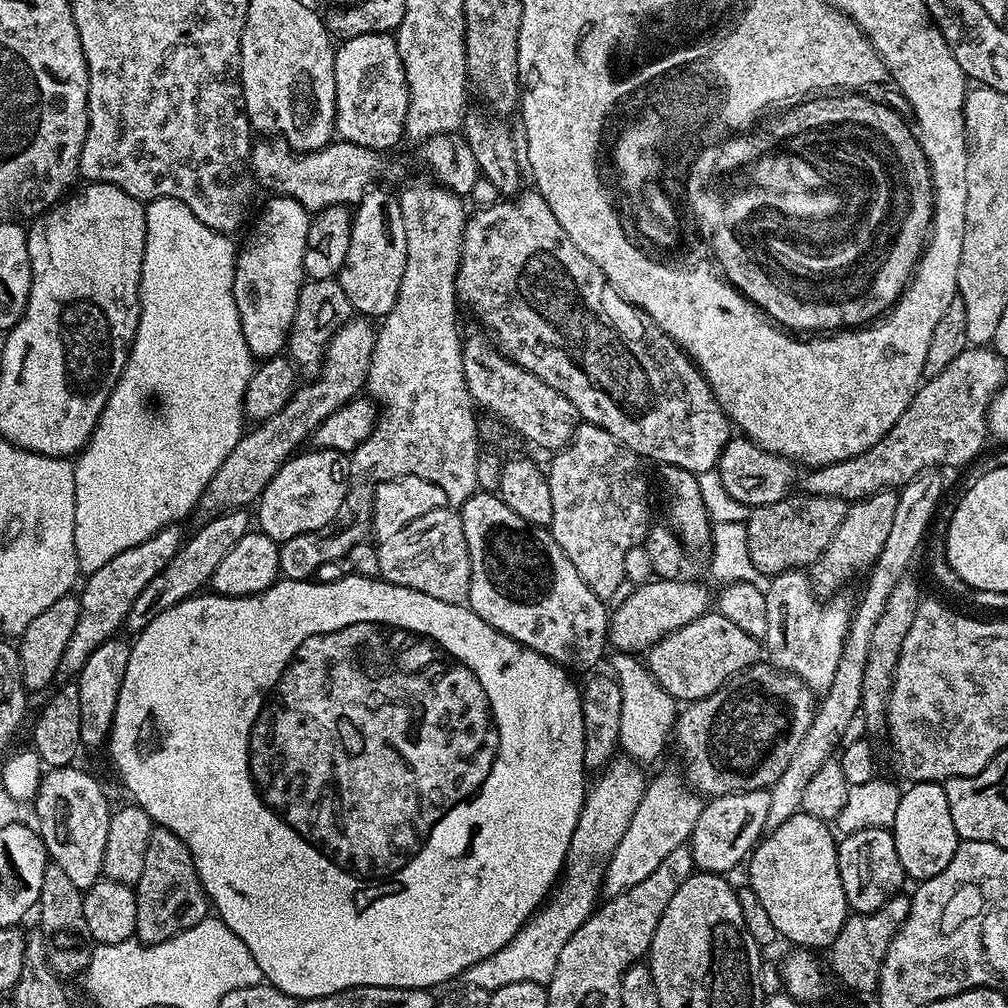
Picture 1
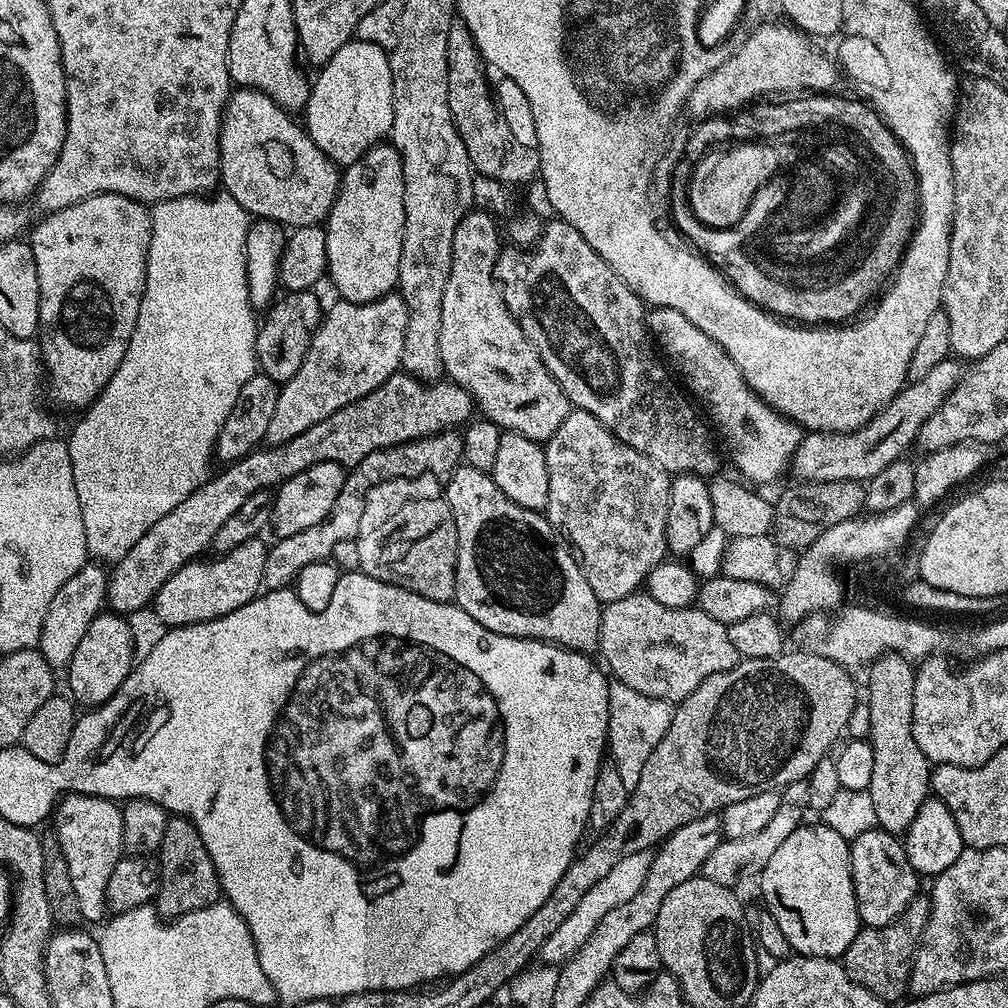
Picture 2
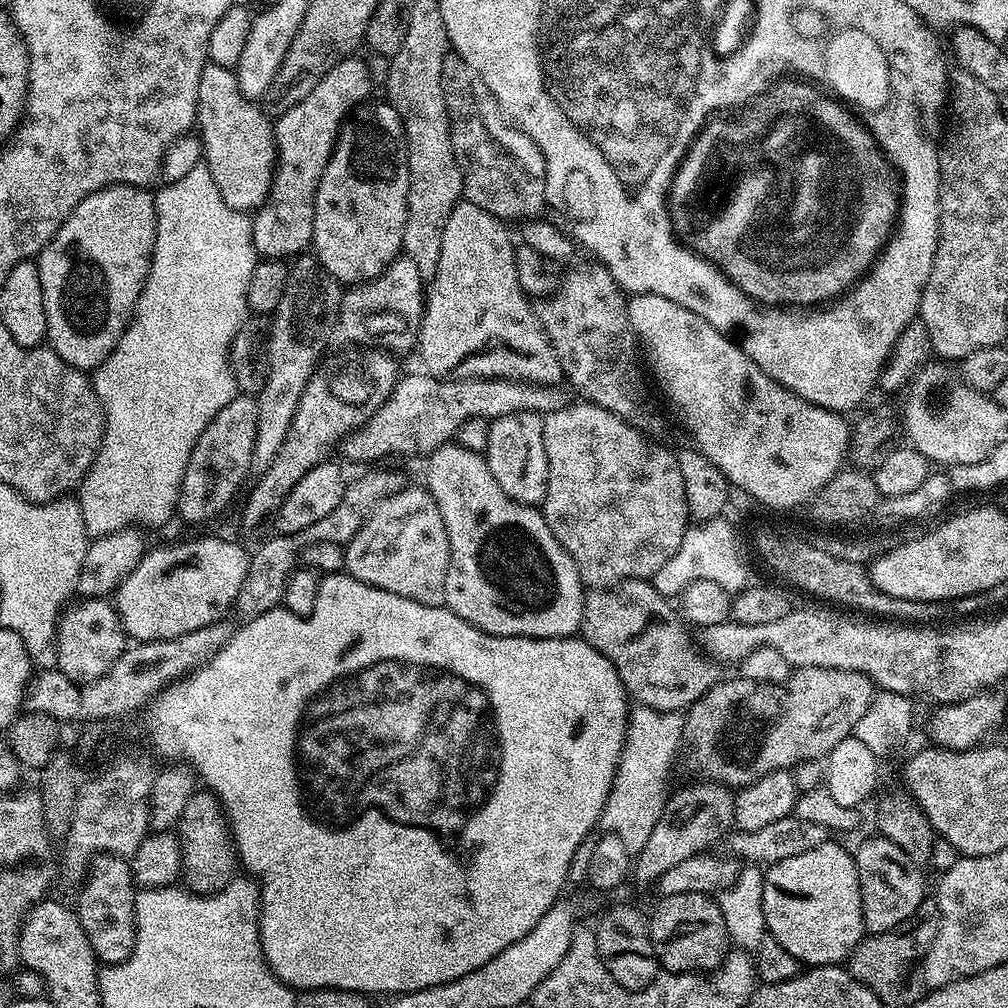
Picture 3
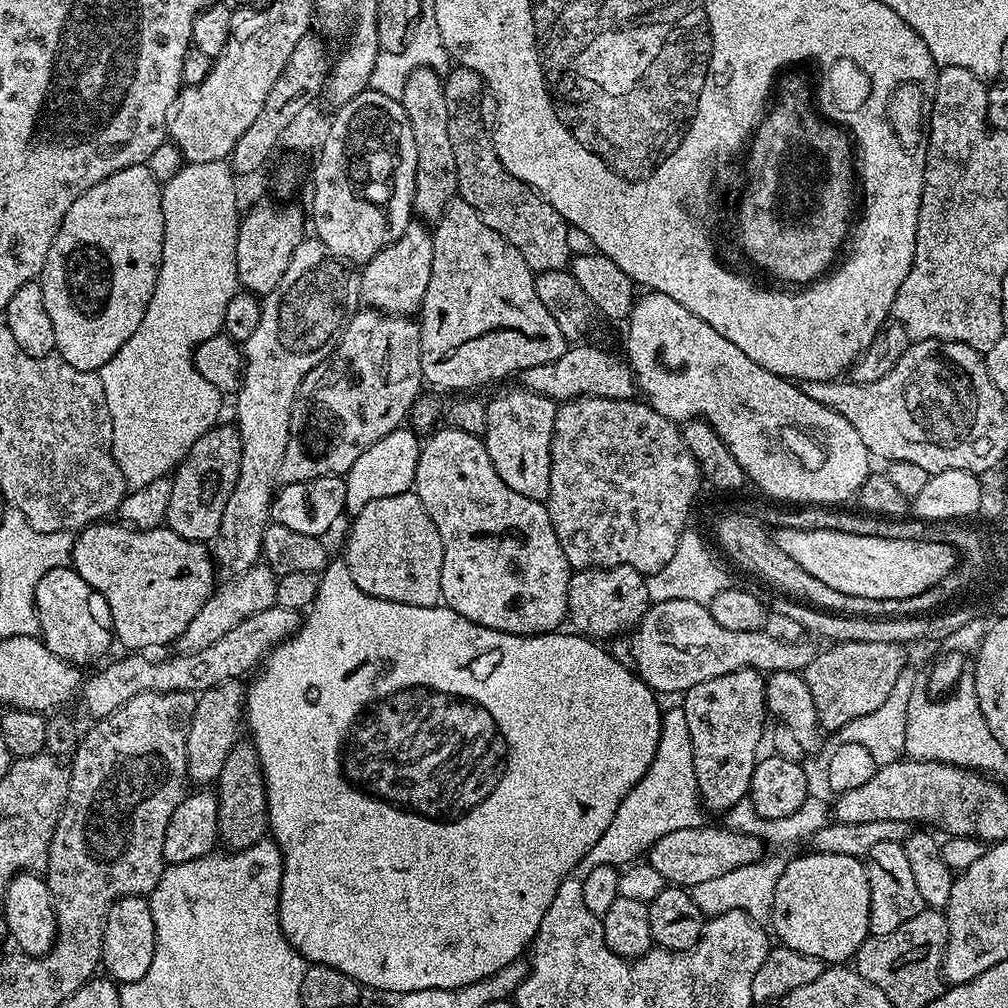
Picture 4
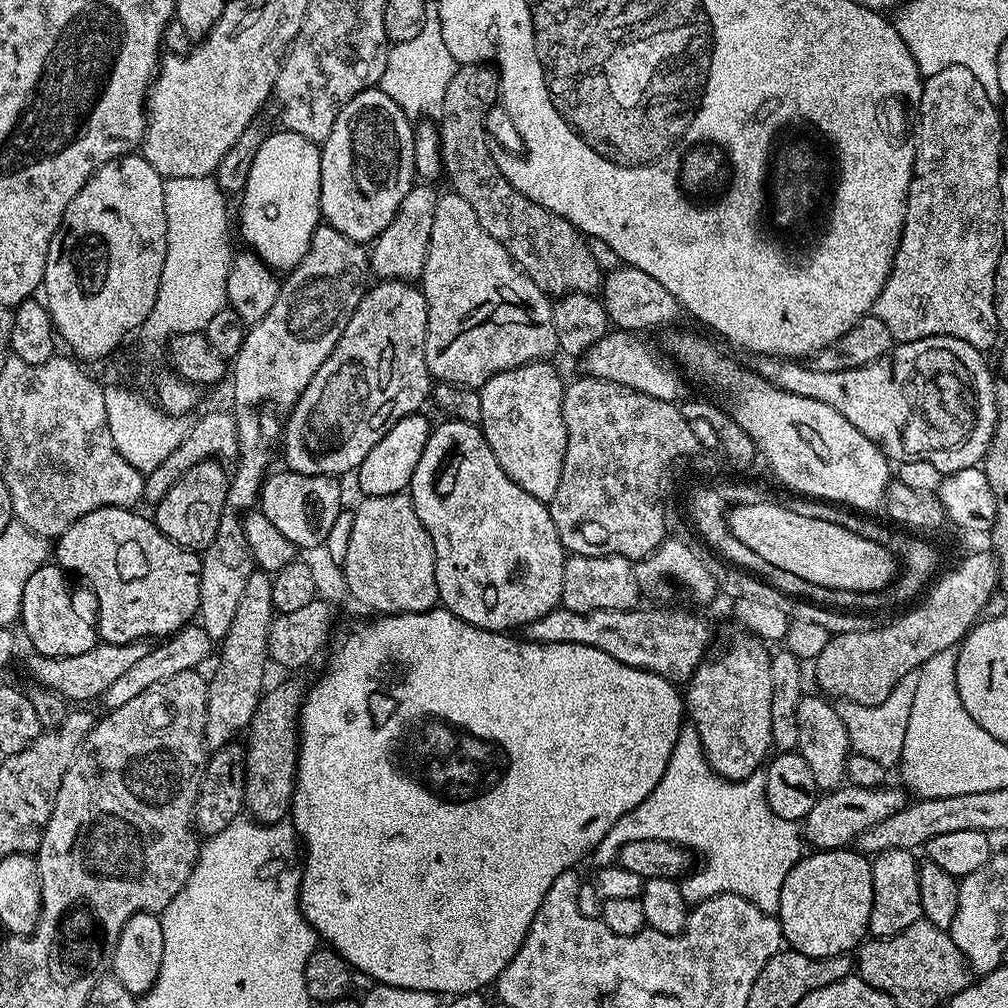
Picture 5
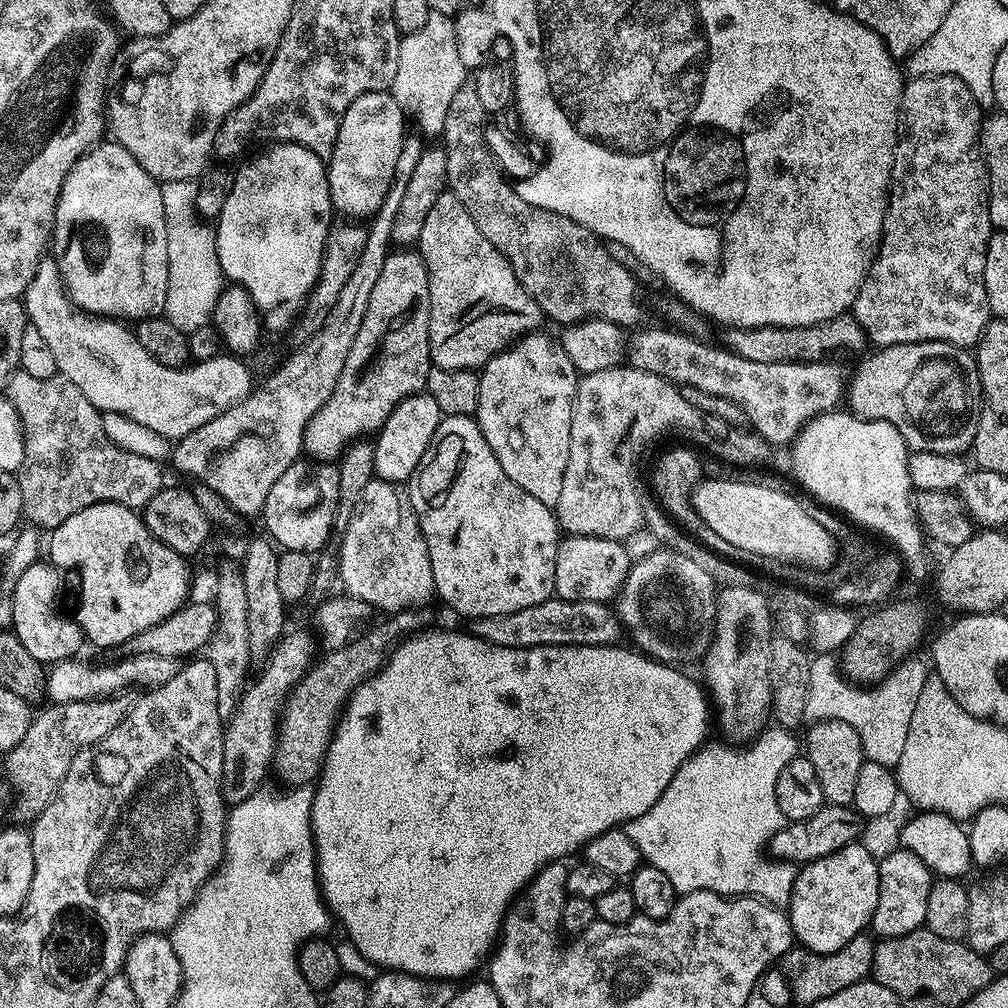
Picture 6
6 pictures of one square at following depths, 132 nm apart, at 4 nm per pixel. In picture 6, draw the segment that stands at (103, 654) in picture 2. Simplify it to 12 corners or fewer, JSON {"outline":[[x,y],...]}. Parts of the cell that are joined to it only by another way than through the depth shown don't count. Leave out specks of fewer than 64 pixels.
{"outline":[[37,562],[14,586],[11,631],[45,666],[85,647],[56,609],[61,569]]}

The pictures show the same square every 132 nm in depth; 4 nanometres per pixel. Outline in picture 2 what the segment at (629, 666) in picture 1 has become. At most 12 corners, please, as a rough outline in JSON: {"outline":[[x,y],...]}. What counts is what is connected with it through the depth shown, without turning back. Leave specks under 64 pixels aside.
{"outline":[[621,680],[608,686],[608,748],[629,788],[674,711]]}

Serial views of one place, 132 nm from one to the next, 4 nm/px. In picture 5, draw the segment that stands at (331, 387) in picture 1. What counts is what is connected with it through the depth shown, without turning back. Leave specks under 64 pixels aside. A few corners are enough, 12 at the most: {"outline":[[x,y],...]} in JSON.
{"outline":[[413,183],[370,244],[380,280],[423,277],[433,185]]}

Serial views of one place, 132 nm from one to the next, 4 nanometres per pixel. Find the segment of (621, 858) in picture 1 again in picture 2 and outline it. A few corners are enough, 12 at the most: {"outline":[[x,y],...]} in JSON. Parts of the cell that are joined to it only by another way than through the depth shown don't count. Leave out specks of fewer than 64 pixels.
{"outline":[[651,851],[624,856],[546,938],[543,963],[559,966],[610,910],[630,902]]}

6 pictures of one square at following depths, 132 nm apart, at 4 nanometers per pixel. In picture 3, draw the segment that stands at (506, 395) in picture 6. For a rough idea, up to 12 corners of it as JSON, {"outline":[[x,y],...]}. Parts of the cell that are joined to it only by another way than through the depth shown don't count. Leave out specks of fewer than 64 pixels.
{"outline":[[544,416],[490,423],[482,453],[510,498],[539,505],[548,485]]}

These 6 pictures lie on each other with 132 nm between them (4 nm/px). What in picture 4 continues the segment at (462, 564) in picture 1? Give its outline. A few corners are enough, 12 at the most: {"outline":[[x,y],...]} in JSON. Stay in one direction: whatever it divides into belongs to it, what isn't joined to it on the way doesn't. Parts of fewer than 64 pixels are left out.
{"outline":[[415,491],[351,517],[360,593],[437,607],[444,547]]}

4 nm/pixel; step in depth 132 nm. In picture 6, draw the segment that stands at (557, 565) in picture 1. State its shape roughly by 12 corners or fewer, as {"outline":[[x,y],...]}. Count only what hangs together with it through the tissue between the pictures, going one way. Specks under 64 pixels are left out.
{"outline":[[443,417],[406,481],[458,615],[553,599],[553,509]]}

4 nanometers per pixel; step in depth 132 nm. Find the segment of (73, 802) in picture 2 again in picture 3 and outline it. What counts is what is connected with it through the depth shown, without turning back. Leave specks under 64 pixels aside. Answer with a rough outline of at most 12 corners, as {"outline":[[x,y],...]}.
{"outline":[[93,856],[74,911],[97,961],[136,941],[138,885],[122,856]]}

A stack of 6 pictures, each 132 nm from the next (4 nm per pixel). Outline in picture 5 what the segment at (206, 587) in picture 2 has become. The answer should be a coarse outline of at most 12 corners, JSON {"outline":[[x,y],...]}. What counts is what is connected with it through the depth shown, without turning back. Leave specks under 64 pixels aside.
{"outline":[[131,508],[54,544],[106,644],[167,638],[200,611],[200,556]]}

